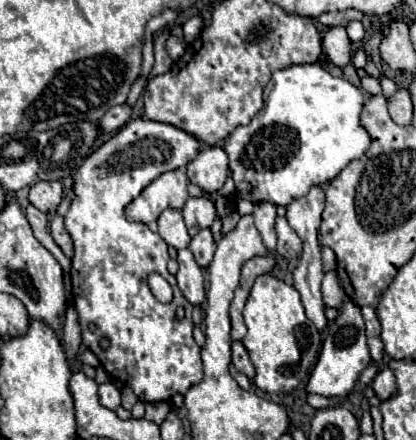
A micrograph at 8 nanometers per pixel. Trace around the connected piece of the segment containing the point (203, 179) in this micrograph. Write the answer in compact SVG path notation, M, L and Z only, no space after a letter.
M205 146L187 166L187 176L205 194L221 190L229 176L229 158L225 150L221 146Z

